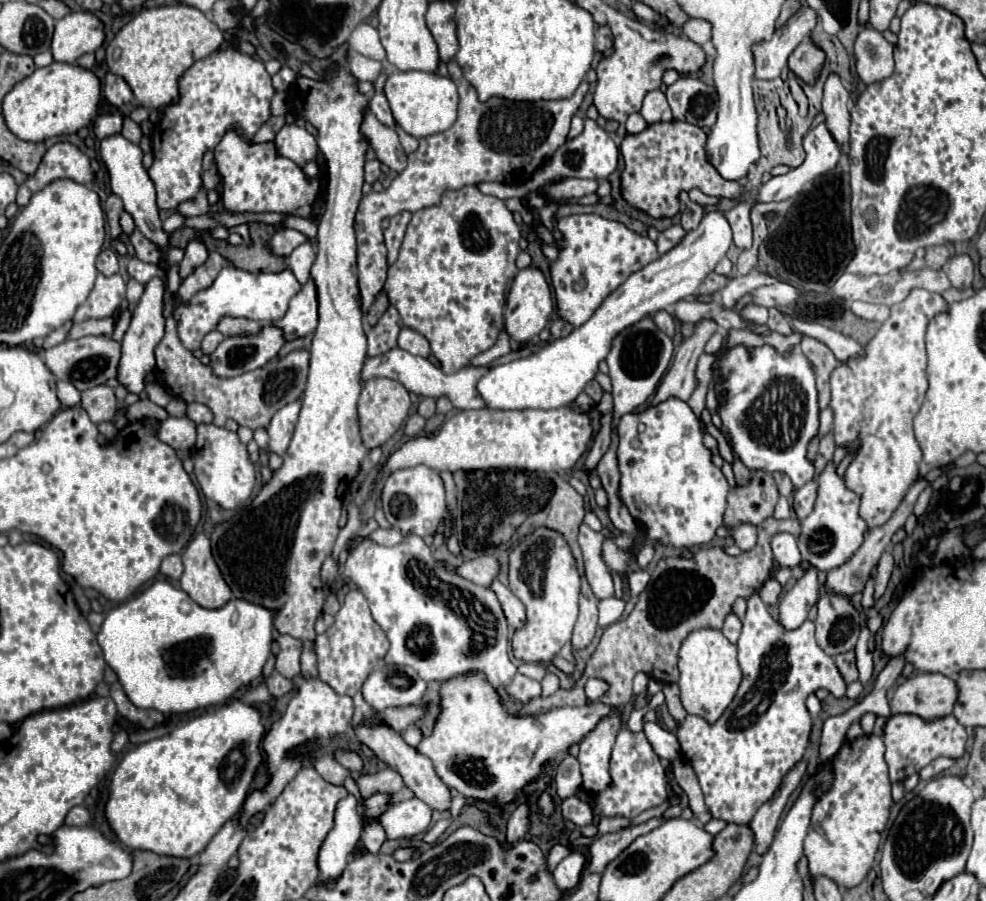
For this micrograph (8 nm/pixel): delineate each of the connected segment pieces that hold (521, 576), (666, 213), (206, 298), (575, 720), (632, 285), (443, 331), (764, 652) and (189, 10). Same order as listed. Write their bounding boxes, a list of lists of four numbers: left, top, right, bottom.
[[509,527,579,663],[621,121,741,219],[175,267,301,351],[417,671,613,817],[477,213,731,409],[385,185,519,373],[677,593,845,825],[106,5,223,109]]

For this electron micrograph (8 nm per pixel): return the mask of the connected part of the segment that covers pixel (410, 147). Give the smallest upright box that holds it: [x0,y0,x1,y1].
[397,127,419,153]

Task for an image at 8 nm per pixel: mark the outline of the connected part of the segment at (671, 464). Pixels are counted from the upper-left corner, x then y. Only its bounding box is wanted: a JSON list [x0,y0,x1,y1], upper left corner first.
[617,397,729,549]

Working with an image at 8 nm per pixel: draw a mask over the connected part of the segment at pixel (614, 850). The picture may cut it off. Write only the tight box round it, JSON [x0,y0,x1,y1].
[587,817,665,873]

